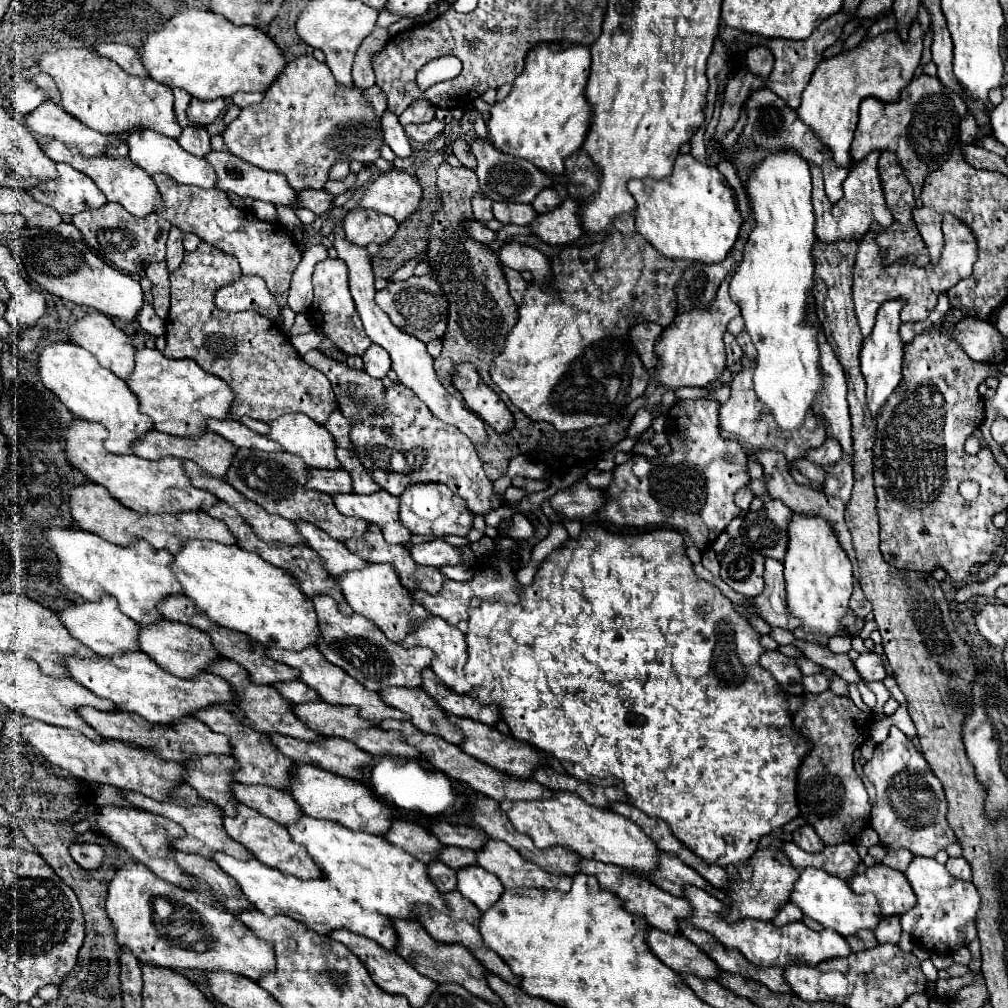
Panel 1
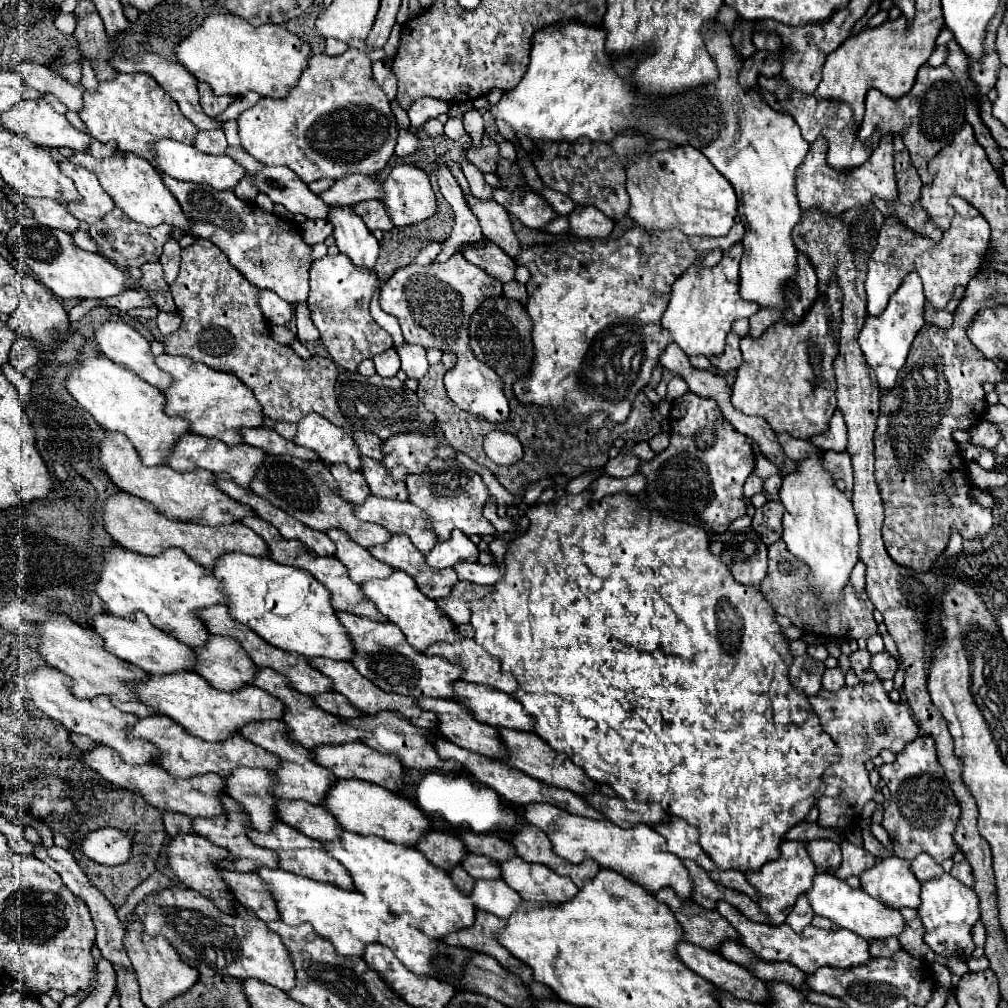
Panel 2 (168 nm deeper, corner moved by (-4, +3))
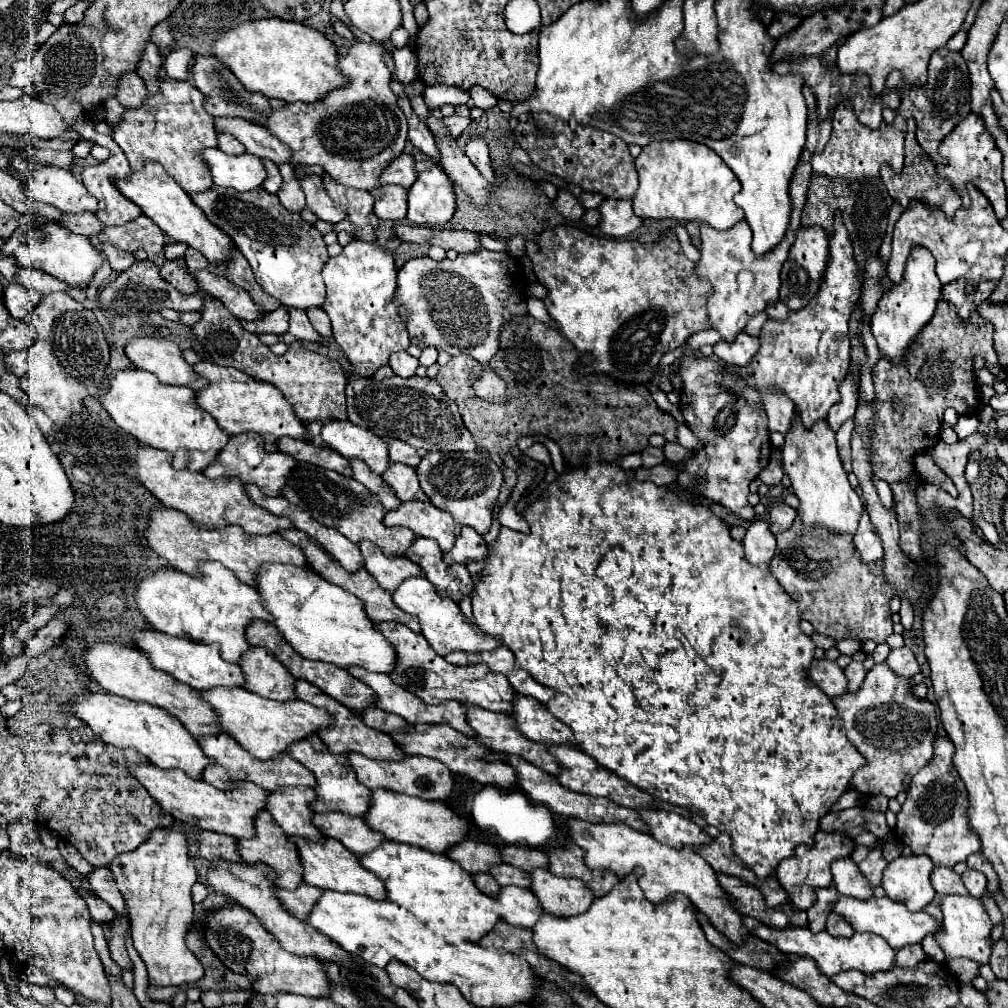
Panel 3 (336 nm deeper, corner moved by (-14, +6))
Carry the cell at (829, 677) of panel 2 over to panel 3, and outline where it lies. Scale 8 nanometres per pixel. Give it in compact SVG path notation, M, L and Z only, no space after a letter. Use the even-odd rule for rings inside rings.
M852 661L852 663L844 669L844 675L846 675L846 679L848 679L848 691L850 691L850 693L858 691L858 687L862 685L862 681L864 681L864 677L866 677L862 663L856 663L856 661Z

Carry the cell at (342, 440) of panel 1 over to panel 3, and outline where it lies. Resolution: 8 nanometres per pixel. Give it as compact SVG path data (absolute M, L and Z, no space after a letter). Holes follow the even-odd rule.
M398 439L388 441L388 453L390 453L390 461L398 461L410 467L416 467L420 463L420 453L408 443L402 443Z

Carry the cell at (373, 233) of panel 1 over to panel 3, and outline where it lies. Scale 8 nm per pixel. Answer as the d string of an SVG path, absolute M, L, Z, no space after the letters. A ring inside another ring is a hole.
M386 185L386 187L376 187L374 191L376 203L374 203L374 213L378 219L390 219L398 221L406 217L406 189L396 187L396 185Z

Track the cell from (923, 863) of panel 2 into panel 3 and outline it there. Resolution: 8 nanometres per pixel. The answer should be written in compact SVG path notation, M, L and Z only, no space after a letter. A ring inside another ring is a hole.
M936 865L932 871L932 887L940 895L966 895L966 887L954 869Z

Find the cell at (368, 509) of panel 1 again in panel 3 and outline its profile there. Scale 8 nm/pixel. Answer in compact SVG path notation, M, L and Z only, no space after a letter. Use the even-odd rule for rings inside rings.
M402 501L398 509L386 511L386 527L408 527L418 537L430 537L438 541L442 551L450 551L454 545L454 521L452 515L424 501Z

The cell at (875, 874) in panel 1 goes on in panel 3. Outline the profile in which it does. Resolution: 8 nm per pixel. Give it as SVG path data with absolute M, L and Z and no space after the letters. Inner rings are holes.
M928 855L896 857L882 873L882 887L886 897L904 903L910 911L924 909L936 895L930 883L934 863Z

